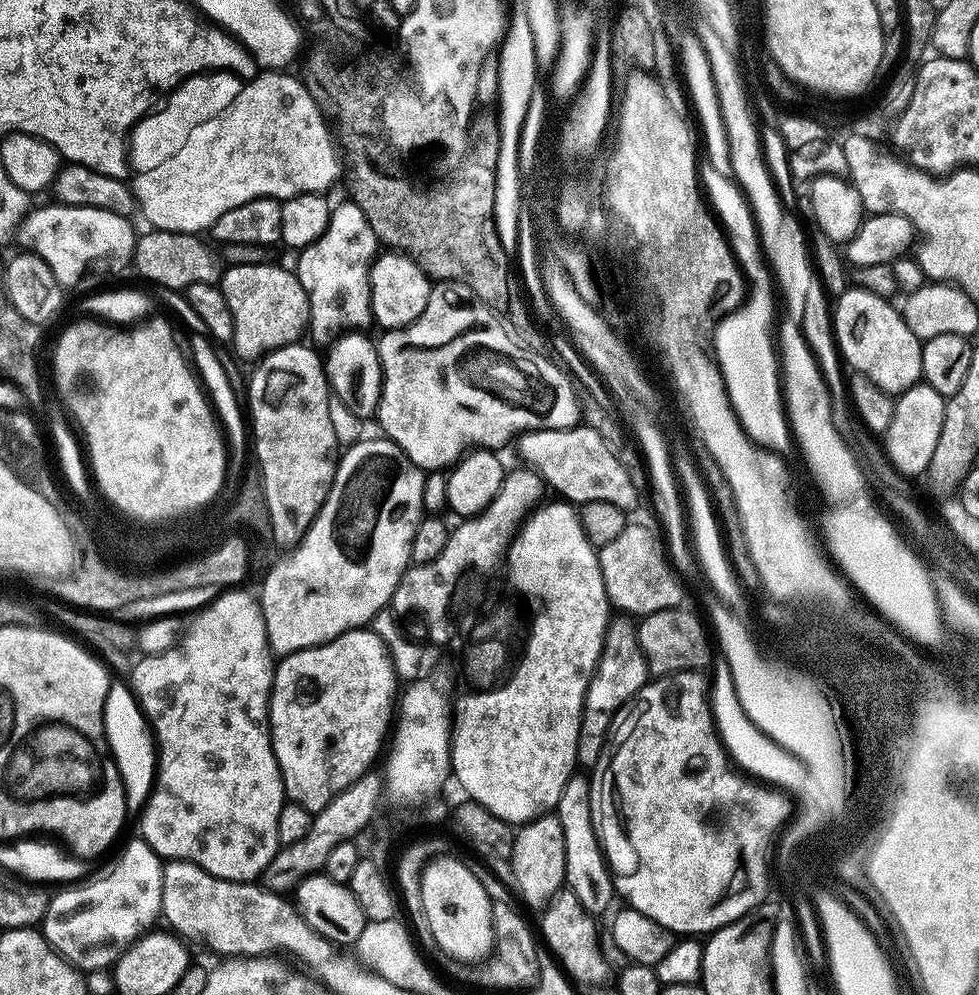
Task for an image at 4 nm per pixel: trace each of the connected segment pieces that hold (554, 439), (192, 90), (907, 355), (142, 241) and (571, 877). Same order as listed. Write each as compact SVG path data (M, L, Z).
M587 426L575 428L539 428L533 432L521 432L520 456L525 465L537 472L549 489L557 492L557 497L579 506L586 502L614 502L614 506L625 510L631 510L638 503L638 497L634 490L634 482L630 482L630 474L624 469L624 461L601 438L594 429Z
M212 70L207 74L192 76L159 105L158 110L144 117L130 133L130 168L136 176L156 172L172 160L188 142L190 134L204 126L214 112L228 106L245 81L227 70Z
M849 287L834 304L834 335L838 351L852 372L862 373L886 393L899 394L921 383L922 341L911 332L901 309L897 305L895 308L892 304L894 303L891 299L884 299L866 287Z
M148 230L145 236L141 235L136 241L136 248L132 251L131 267L144 280L157 284L165 290L187 290L191 284L214 284L219 285L222 279L222 264L217 253L212 252L200 241L199 235L191 232L162 232L159 230Z
M574 774L563 788L562 798L559 799L554 812L562 823L563 837L566 841L565 885L588 913L599 916L607 910L612 896L614 897L614 880L602 851L595 819L592 820L592 804L594 808L587 780L580 774Z

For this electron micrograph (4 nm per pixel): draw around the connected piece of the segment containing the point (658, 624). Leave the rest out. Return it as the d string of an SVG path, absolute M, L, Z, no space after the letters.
M681 606L658 610L639 621L636 636L640 639L640 650L653 677L673 676L675 672L700 672L713 663L714 653L712 654L708 636L704 633L705 621L700 621L686 609L687 607Z

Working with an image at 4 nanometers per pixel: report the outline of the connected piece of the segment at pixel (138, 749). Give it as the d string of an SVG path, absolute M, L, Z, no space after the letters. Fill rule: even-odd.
M114 682L109 685L107 702L104 707L104 733L107 735L108 746L124 784L124 797L128 812L139 813L147 803L152 785L155 784L158 754L147 717L141 711L127 683L116 684Z

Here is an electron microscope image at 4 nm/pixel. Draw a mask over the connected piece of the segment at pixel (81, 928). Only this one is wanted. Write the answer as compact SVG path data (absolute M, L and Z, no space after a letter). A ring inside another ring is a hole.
M135 838L124 848L124 853L116 860L116 865L105 876L93 875L75 886L64 886L51 897L42 921L42 931L48 943L68 961L69 964L88 972L111 969L120 959L125 948L139 940L162 916L162 874L164 864L161 857L143 840Z

